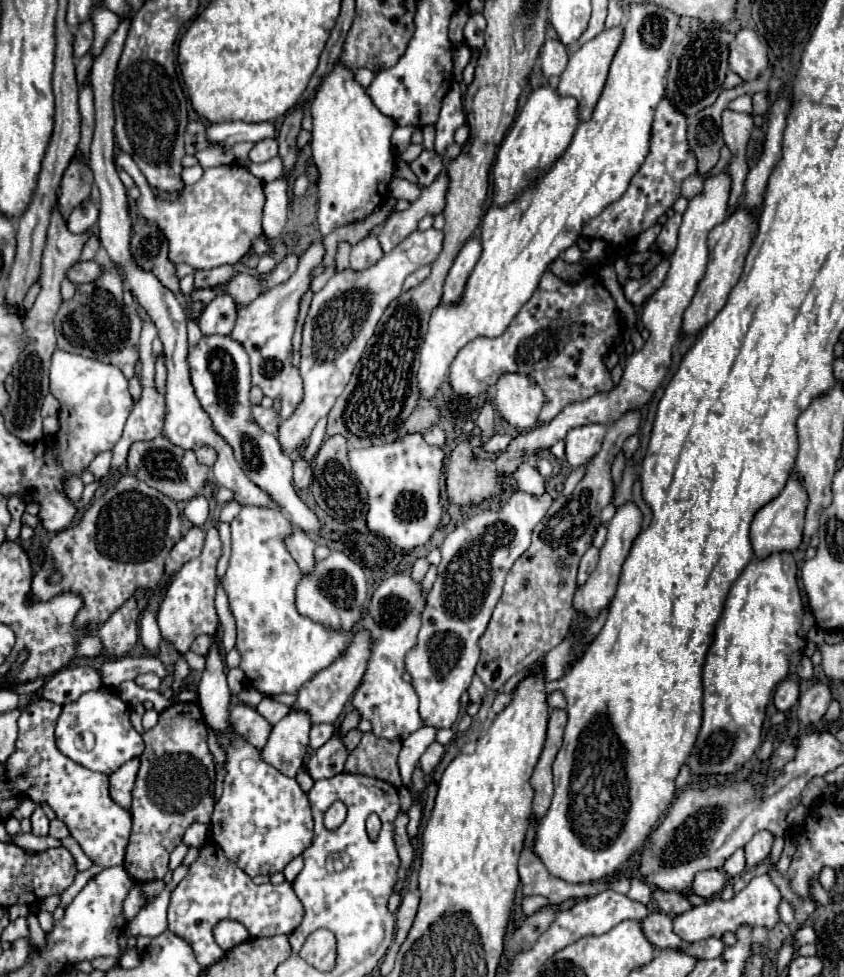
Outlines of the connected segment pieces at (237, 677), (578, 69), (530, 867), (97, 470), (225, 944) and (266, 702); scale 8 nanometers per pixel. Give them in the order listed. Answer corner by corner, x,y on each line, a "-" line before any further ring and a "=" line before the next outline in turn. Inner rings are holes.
228,668
226,672
228,672
226,676
228,676
228,686
230,686
232,694
238,694
244,686
244,672
240,668
=
616,26
616,28
610,28
610,30
602,30
596,38
588,40
576,52
570,54
568,66
562,72
560,82
558,82
558,92
566,94
566,96
574,96
578,100
578,104
580,104
580,120
590,118
592,108
598,102
598,98
602,94
602,88
606,84
608,68
610,68
610,62
612,62
612,58
616,54
620,42
622,42
622,28
=
534,820
526,832
526,848
518,862
518,874
520,874
520,886
524,896
544,896
552,904
566,902
570,898
586,898
596,894
596,884
568,884
560,878
554,878
548,874
544,864
538,860
538,856
530,850
530,844
534,840
=
102,452
98,454
92,464
90,464
90,472
96,476
96,478
104,478
108,476
110,472
110,460
112,460
112,452
=
222,920
214,926
214,940
216,944
222,948
222,950
230,950
234,946
238,946
240,942
248,940
248,930
240,924
240,922
234,922
234,920
=
264,696
262,698
262,702
256,706
256,710
270,722
270,724
276,724
276,722
280,722
288,712
290,712
290,708
288,706
284,706
284,704
280,704
280,702
276,702
276,700
272,700
272,698
268,698
268,696

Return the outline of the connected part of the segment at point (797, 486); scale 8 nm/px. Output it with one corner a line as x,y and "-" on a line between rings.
790,474
784,490
764,504
750,526
750,540
754,546
756,558
764,558
772,552
784,552
784,550
796,550
802,542
802,532
804,532
804,516
806,516
806,506
808,506
808,492
804,490
802,478
798,474

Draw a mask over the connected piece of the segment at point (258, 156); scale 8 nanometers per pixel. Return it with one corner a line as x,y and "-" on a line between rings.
276,138
260,140
250,150
250,160
252,162
266,162
266,160
270,160
274,156
278,156
278,140

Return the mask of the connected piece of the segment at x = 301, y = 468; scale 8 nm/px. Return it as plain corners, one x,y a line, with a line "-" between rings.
296,458
294,460
294,486
298,490
308,488
312,482
312,466
310,462
306,462
304,458

